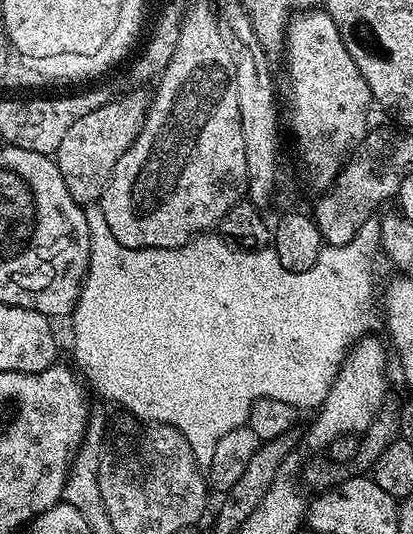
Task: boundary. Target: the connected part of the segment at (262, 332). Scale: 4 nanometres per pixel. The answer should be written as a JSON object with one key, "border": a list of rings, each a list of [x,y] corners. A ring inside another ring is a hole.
{"border":[[[86,205],[84,209],[89,229],[89,273],[86,274],[81,288],[81,301],[77,303],[71,315],[71,342],[93,342],[93,358],[113,358],[113,334],[121,334],[121,338],[117,338],[117,342],[121,342],[117,358],[165,358],[165,394],[173,394],[173,410],[169,413],[169,424],[184,432],[198,463],[208,464],[215,453],[215,444],[219,444],[219,440],[227,436],[227,432],[248,423],[251,404],[257,398],[283,400],[301,412],[313,412],[320,408],[327,400],[327,392],[331,392],[337,373],[349,357],[351,348],[362,338],[372,335],[373,325],[379,322],[378,307],[377,310],[373,307],[373,246],[364,242],[364,237],[358,236],[345,246],[326,245],[316,266],[312,266],[307,272],[295,272],[283,268],[276,250],[272,248],[234,248],[226,239],[213,232],[194,236],[183,246],[124,246],[119,244],[119,240],[115,240],[115,236],[111,236],[107,216],[103,216],[100,205]]]}

